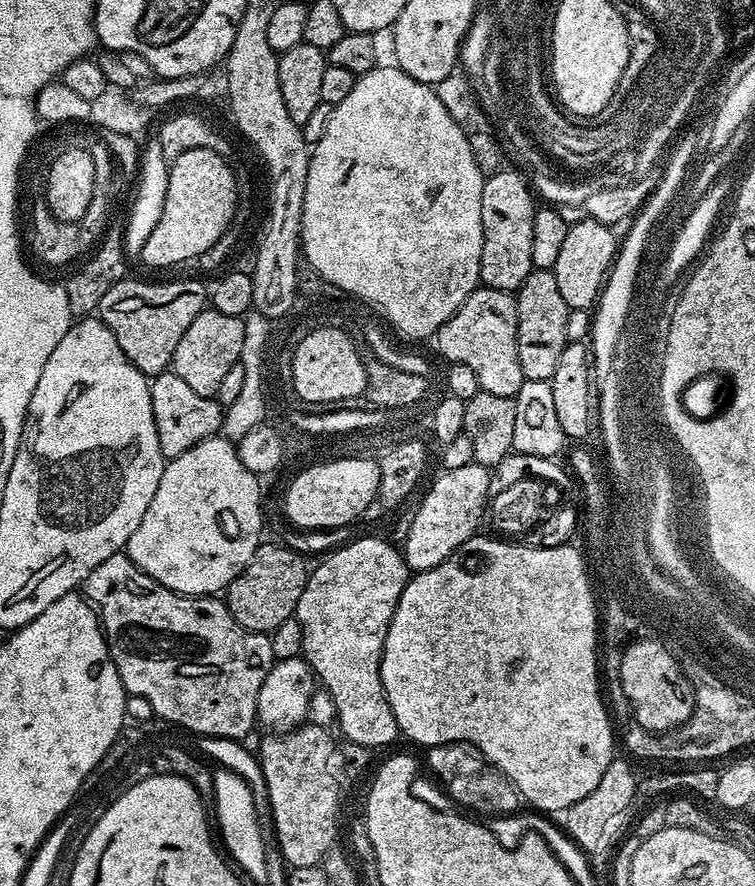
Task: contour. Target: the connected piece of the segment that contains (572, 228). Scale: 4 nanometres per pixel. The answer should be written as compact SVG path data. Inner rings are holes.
M593 220L568 225L568 233L562 242L562 251L558 254L554 271L558 278L558 291L562 293L569 309L591 309L599 301L618 253L618 238L616 240L612 232L615 231L609 225Z

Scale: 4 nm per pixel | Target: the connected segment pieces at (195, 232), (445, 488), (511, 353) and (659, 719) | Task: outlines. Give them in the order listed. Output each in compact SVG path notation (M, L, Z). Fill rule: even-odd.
M199 148L198 150L186 150L177 160L171 161L168 169L168 185L166 186L165 206L161 217L158 218L154 230L144 240L141 246L139 259L145 260L152 268L177 267L178 262L188 258L198 258L200 252L206 252L212 248L217 240L222 239L230 210L230 182L228 170L231 163L225 157L214 154L214 150Z
M475 462L462 466L462 470L443 475L431 481L432 489L424 496L420 509L412 516L408 537L402 543L404 560L413 573L425 572L438 566L449 556L459 553L467 540L477 535L480 519L485 519L489 503L489 469Z
M477 287L466 302L462 302L460 309L438 329L434 343L440 347L445 361L470 366L470 370L474 370L482 392L515 398L525 382L518 362L518 318L513 293Z
M637 640L629 643L623 649L620 661L620 678L622 690L628 699L630 712L636 715L635 723L639 725L645 733L663 734L680 728L693 719L694 709L694 691L692 685L688 681L688 677L684 675L683 670L677 664L677 661L670 655L666 654L660 642L654 644L648 640Z

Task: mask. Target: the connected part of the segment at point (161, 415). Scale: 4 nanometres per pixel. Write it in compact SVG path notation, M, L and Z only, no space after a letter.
M169 370L151 377L148 389L150 406L154 410L154 426L158 430L158 446L165 461L186 454L186 450L198 446L198 442L208 440L221 431L224 408L213 397L190 390L176 372Z

